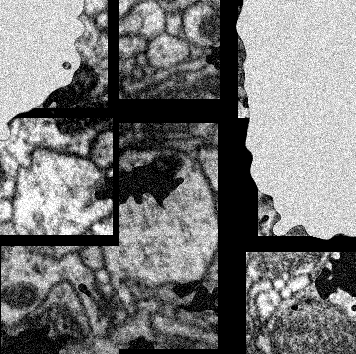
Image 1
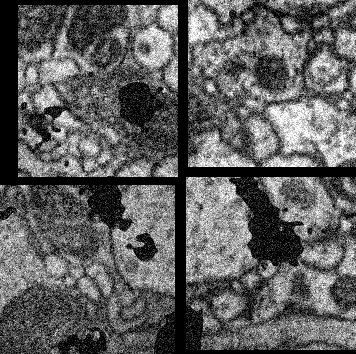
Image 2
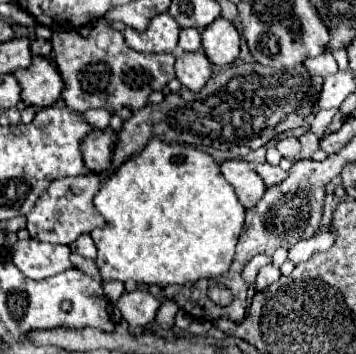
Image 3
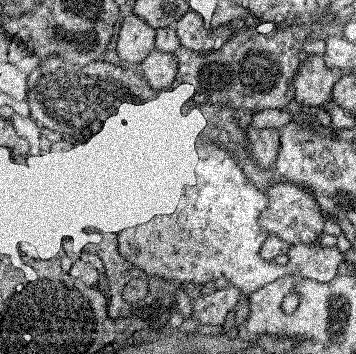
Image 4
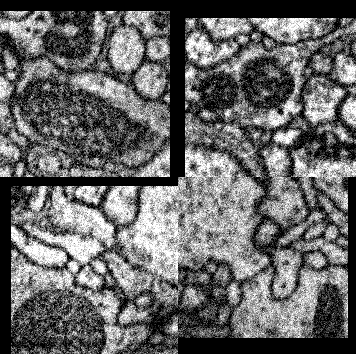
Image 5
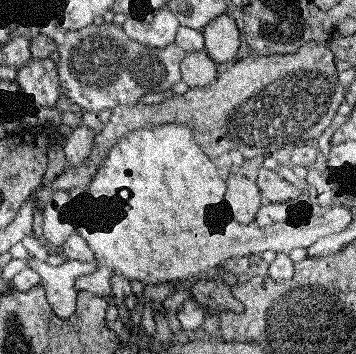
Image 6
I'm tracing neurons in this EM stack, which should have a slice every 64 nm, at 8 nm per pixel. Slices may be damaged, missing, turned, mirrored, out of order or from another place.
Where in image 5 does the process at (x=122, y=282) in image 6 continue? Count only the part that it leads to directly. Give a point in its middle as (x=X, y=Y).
(x=224, y=276)

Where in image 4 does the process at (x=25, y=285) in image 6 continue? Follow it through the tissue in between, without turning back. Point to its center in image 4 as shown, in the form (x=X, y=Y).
(x=189, y=216)

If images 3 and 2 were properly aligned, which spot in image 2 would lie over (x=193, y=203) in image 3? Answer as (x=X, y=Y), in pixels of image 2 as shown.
(x=159, y=211)

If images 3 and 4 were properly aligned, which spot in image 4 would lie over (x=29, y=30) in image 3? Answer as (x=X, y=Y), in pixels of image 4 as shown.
(x=326, y=30)

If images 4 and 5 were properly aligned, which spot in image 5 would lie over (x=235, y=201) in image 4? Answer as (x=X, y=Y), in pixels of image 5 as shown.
(x=226, y=185)

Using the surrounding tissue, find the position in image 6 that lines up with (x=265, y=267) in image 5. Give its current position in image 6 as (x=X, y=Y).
(x=81, y=283)

